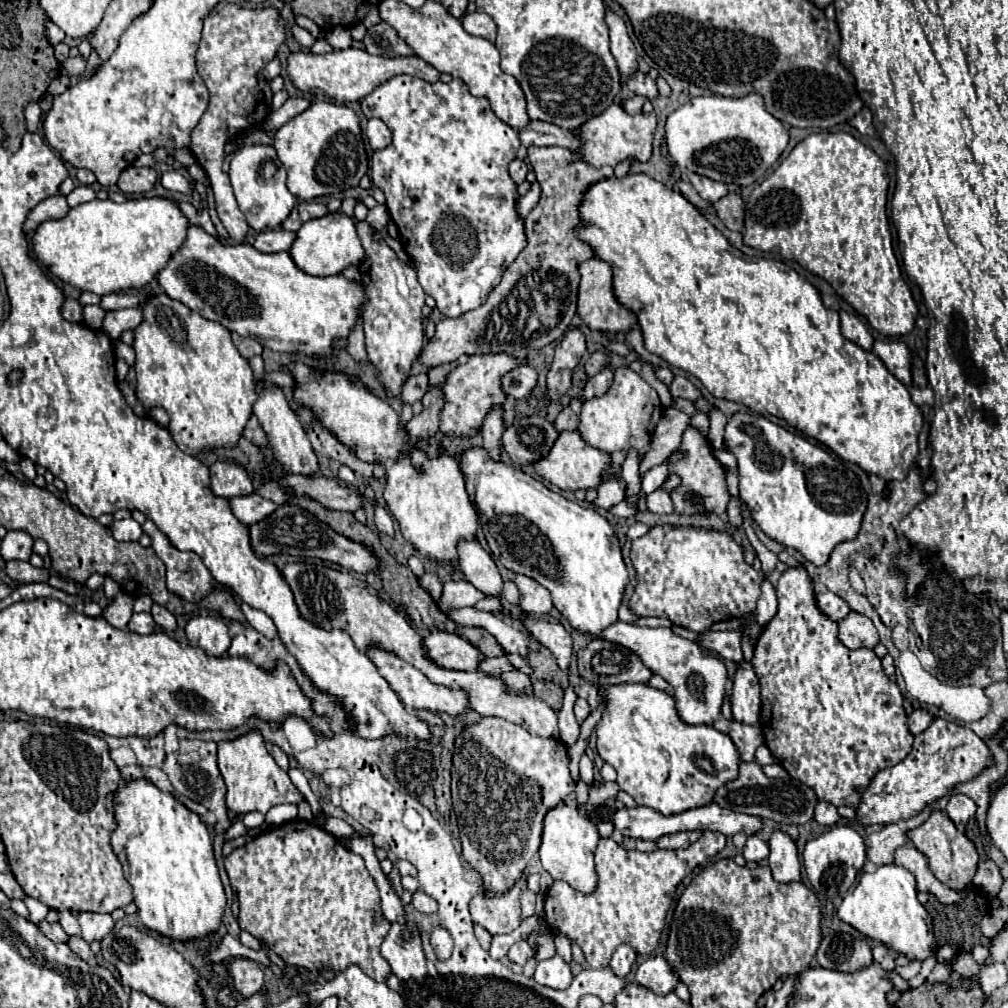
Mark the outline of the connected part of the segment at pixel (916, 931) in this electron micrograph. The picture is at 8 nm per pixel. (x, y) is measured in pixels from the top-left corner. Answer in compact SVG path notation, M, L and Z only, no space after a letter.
M889 864L879 866L875 872L865 872L857 888L849 890L849 894L843 898L841 906L837 908L837 916L859 930L863 936L883 942L909 960L923 962L935 954L933 920L917 900L913 874L901 866Z

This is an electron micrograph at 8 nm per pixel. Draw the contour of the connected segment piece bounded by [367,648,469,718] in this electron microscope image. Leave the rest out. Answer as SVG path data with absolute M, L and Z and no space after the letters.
M369 648L367 656L377 666L379 674L389 682L389 686L399 694L401 702L407 708L427 708L431 712L445 712L453 718L469 710L469 694L465 694L465 690L453 690L453 688L429 682L429 678L425 678L425 674L421 674L415 666L411 666L409 662L401 660L399 656L391 654L391 652L385 652L379 648Z

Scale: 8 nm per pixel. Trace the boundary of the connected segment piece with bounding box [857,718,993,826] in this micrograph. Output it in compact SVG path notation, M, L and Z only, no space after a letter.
M935 718L931 726L915 736L913 748L903 762L893 768L881 770L871 786L865 790L861 806L857 808L857 820L863 826L893 824L917 816L931 802L947 796L957 784L973 780L987 766L993 764L993 754L987 744L967 726L953 720Z

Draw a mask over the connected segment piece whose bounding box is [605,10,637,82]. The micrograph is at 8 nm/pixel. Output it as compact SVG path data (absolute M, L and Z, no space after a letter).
M607 10L605 22L609 26L611 52L613 52L615 60L617 60L621 82L627 82L637 72L637 52L635 52L635 46L633 46L629 34L627 34L625 22L615 12Z

